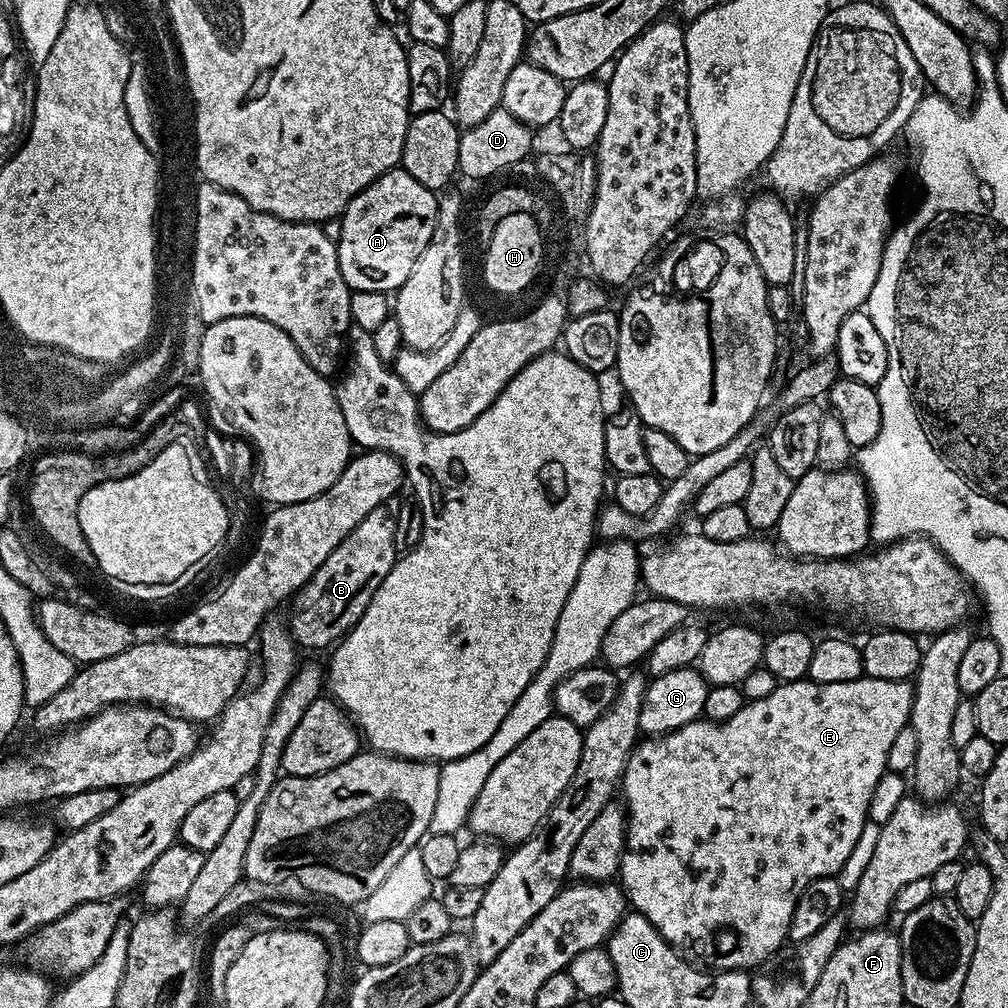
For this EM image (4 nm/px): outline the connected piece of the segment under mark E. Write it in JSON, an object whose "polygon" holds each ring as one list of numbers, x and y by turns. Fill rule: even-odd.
{"polygon":[[869,676,854,682,829,684,815,684,807,678,789,680,777,683,774,694,747,701,742,710,738,710,734,718,726,718,726,722,701,718,664,736,641,739,626,762,622,781,626,831,618,883,624,890,627,903,660,931,670,947,689,957,701,956,708,960,709,969,752,970,775,956,776,951,788,940,790,914,794,914,794,906,802,890,806,890,806,886,818,878,840,873,842,866,846,866,846,858,850,858,850,850,854,850,858,842,858,834,862,834,862,826,869,823,870,794,874,794,878,778,882,778,887,769,886,754,890,754,890,745,898,730,909,727,912,719,912,689,913,685,906,680,882,682]]}

